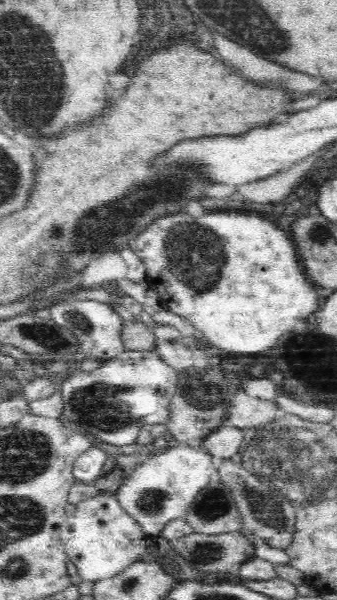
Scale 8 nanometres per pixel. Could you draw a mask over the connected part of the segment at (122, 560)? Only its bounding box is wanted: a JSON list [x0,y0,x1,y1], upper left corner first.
[60,492,157,583]

